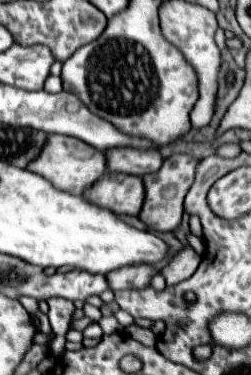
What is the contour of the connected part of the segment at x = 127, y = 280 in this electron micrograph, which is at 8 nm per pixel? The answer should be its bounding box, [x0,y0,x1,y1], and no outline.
[104,264,158,290]

